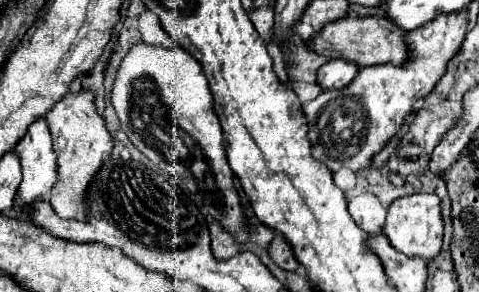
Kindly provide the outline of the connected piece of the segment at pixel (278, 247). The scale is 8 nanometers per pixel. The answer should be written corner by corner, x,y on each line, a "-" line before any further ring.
275,233
275,239
269,247
269,253
271,253
271,259
285,271
297,271
301,267
291,245
289,245
289,241
281,233

